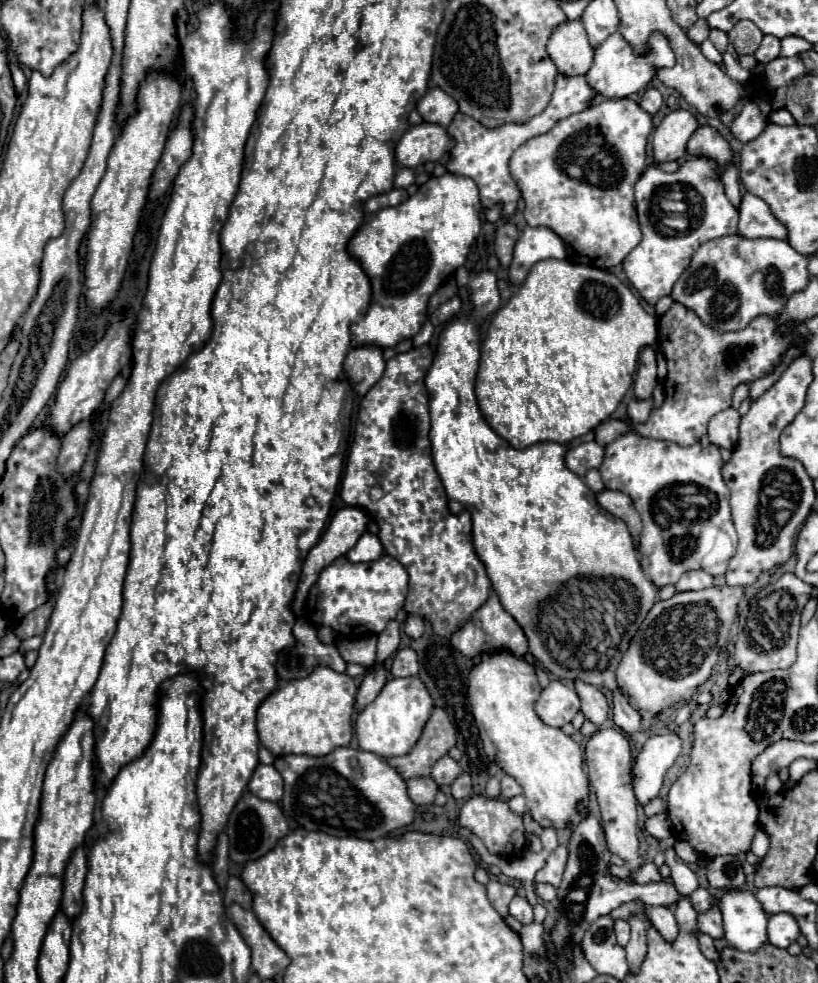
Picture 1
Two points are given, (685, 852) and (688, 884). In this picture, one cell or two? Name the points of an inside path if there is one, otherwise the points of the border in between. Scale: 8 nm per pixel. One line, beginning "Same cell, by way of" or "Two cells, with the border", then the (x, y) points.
Two cells, with the border (672, 845), (674, 847), (674, 850), (676, 851), (677, 859), (680, 859), (681, 861), (684, 861), (687, 865), (691, 866)

